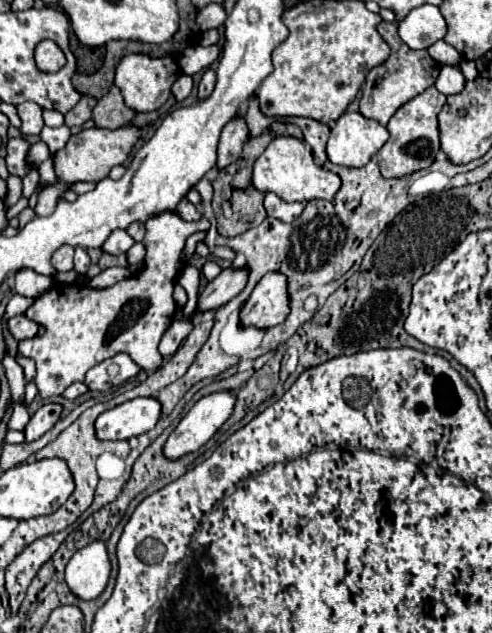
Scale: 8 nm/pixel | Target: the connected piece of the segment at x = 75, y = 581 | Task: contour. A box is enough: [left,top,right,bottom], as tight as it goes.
[66,540,112,600]

